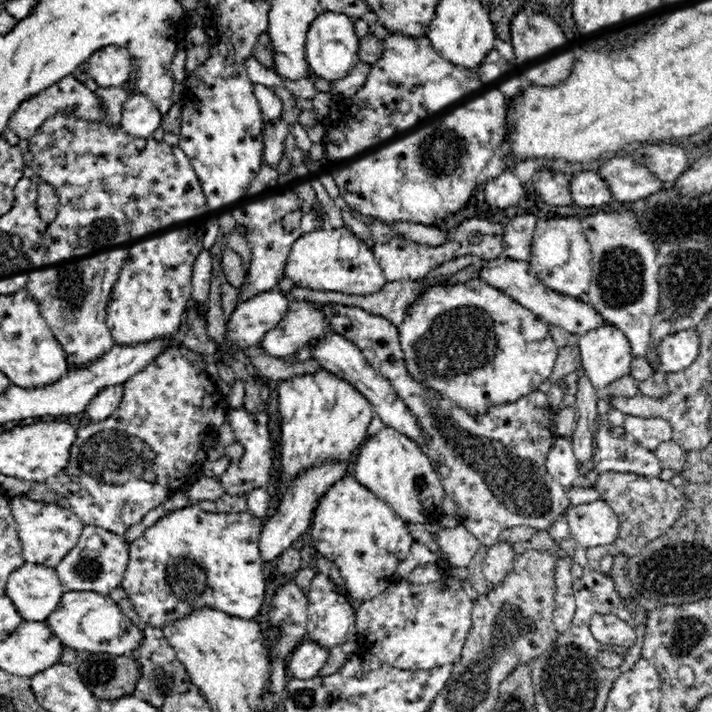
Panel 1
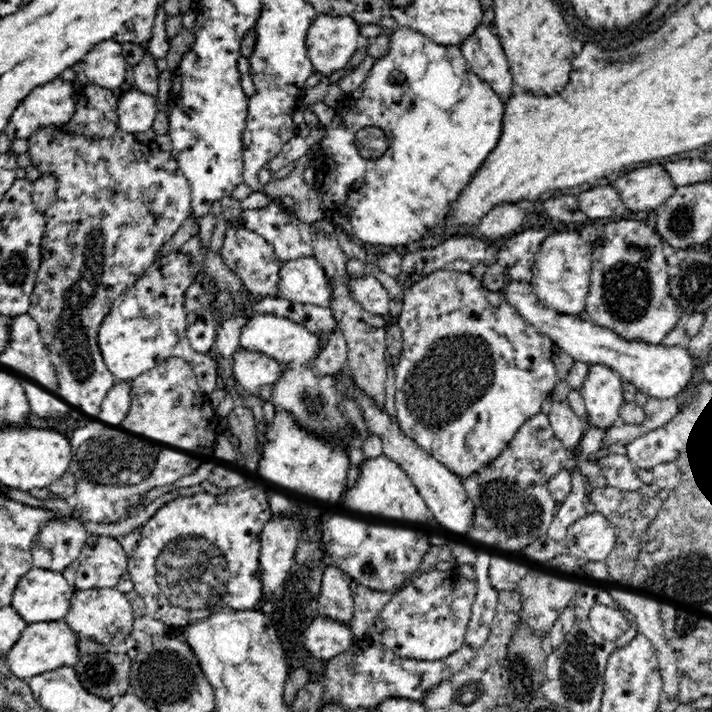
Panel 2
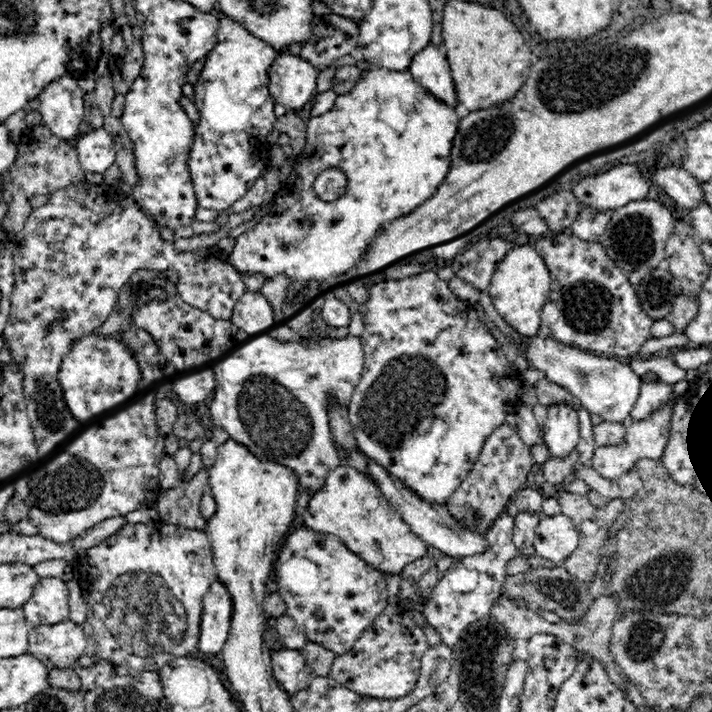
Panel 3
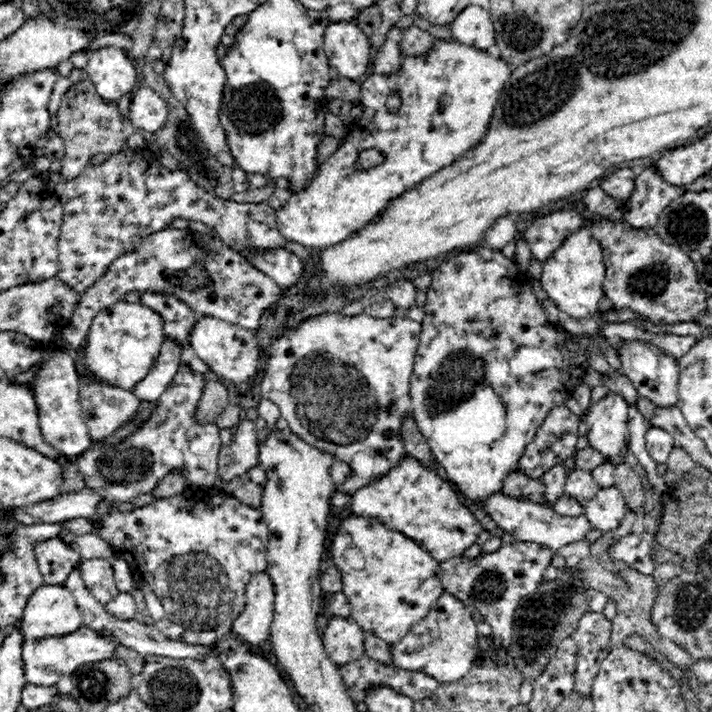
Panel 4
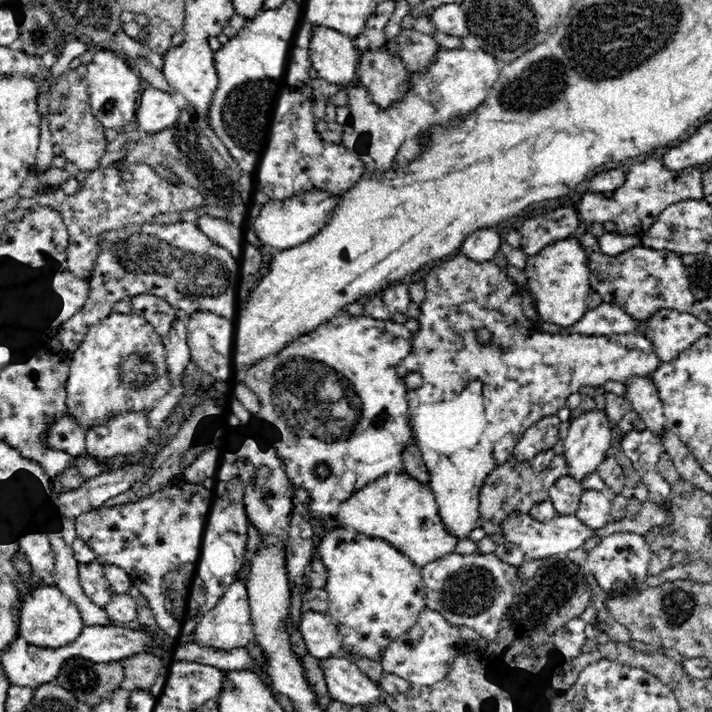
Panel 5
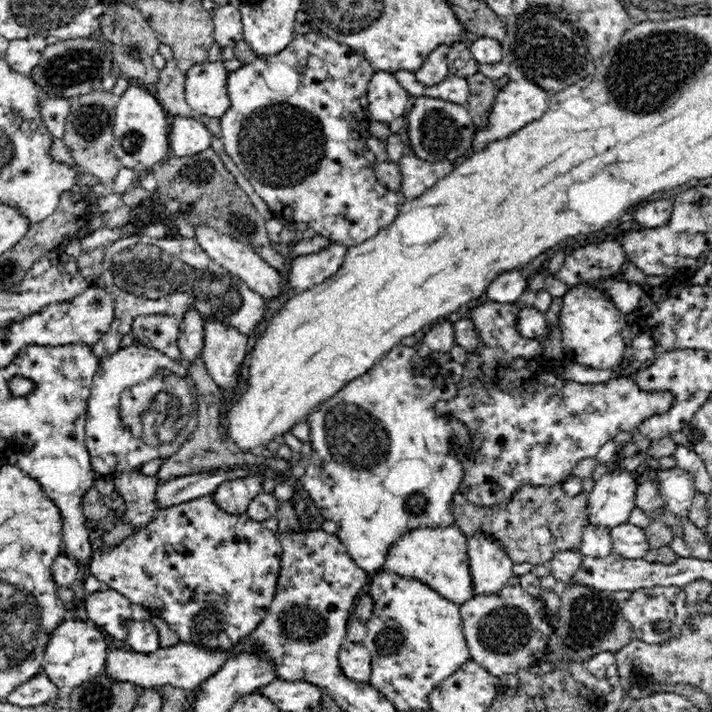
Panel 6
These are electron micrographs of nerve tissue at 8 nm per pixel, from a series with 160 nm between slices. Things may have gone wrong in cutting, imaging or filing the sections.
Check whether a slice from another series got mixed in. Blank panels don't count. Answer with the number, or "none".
none

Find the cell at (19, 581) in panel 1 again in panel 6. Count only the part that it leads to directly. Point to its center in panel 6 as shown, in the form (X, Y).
(76, 652)

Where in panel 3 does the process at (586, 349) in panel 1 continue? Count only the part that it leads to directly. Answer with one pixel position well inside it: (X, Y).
(561, 433)

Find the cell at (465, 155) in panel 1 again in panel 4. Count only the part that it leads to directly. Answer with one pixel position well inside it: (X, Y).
(448, 98)

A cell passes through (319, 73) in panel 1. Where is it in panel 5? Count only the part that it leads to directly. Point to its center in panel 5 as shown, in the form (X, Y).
(335, 58)

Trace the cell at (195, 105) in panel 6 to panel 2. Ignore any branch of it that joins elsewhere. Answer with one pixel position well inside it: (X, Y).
(208, 109)

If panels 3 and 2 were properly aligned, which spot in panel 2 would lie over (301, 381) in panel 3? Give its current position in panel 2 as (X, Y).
(345, 371)

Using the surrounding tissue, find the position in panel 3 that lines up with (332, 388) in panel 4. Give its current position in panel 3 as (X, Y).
(276, 409)

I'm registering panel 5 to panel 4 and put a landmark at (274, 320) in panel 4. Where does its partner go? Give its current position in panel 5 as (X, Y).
(252, 317)

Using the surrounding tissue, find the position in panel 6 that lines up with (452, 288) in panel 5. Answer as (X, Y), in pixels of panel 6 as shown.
(489, 322)

